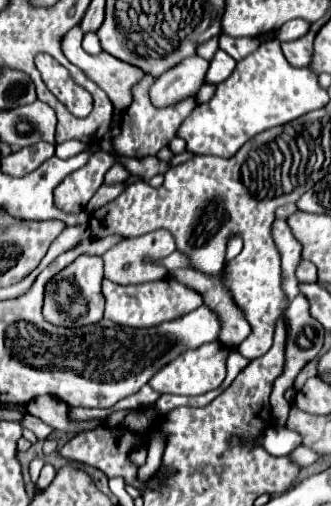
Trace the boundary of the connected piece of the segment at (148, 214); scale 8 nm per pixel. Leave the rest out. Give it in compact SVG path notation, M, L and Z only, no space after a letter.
M277 130L261 132L253 140L263 140L263 148L245 144L227 160L217 156L193 156L189 162L169 168L161 188L153 188L144 181L135 182L90 216L90 231L94 239L111 235L131 238L165 228L173 234L177 250L191 256L191 264L195 264L193 270L211 276L223 270L227 240L231 236L241 236L243 250L235 260L225 264L223 286L229 290L229 296L243 316L253 318L253 322L249 322L251 334L237 348L249 360L263 356L271 348L277 318L289 304L281 288L281 256L271 236L271 224L275 220L275 210L295 198L293 190L299 190L299 184L289 188L283 186L279 164L273 160L269 150L269 142L275 138Z

